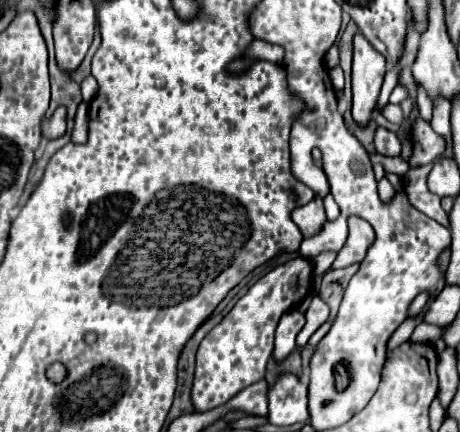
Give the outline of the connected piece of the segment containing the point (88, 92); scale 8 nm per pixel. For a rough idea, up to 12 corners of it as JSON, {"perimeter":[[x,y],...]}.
{"perimeter":[[93,76],[80,85],[83,101],[90,103],[98,91]]}

